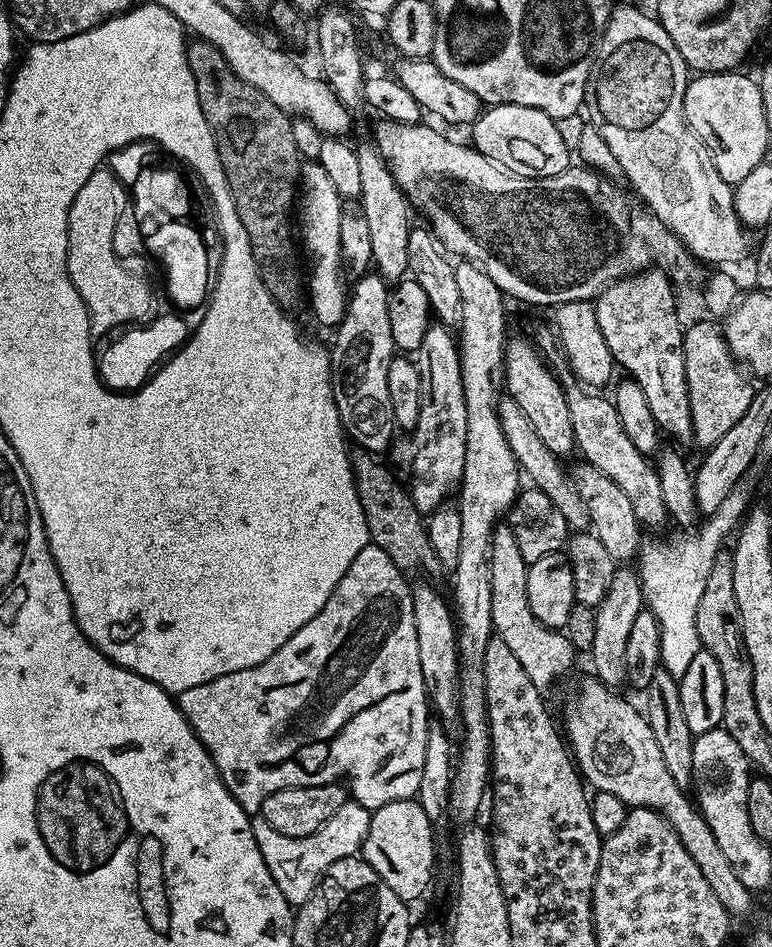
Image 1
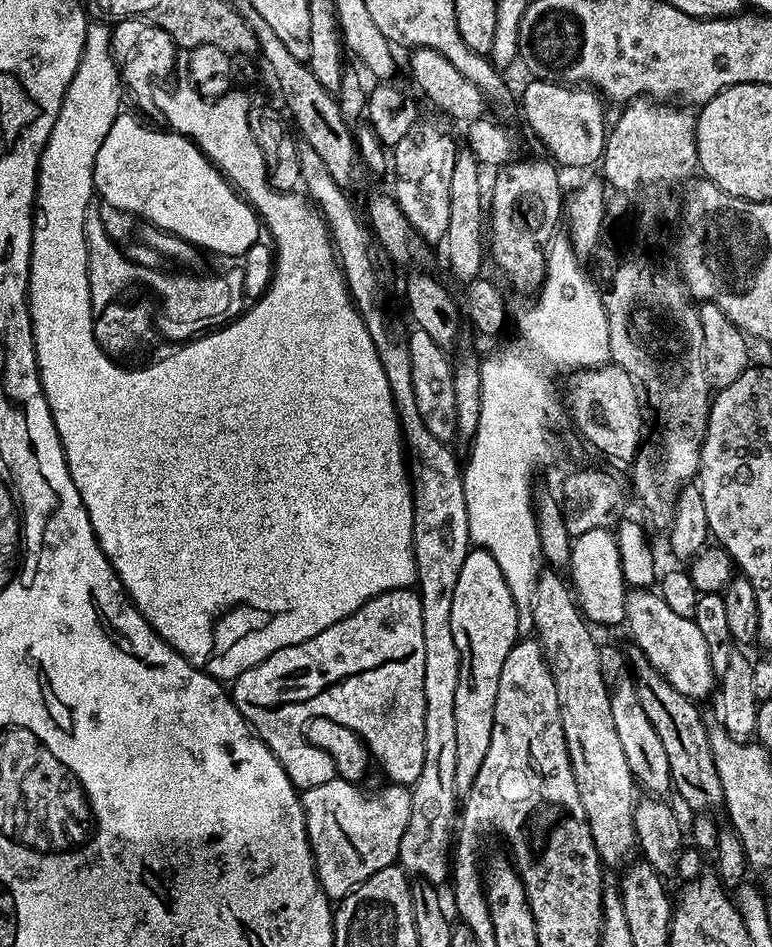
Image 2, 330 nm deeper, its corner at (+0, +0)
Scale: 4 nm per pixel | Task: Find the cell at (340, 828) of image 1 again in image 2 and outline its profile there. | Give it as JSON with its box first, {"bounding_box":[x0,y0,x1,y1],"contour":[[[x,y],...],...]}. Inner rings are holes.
{"bounding_box":[300,778,412,902],"contour":[[[337,778],[300,792],[316,877],[333,902],[343,900],[366,878],[393,867],[400,859],[402,834],[406,834],[406,822],[410,822],[412,789],[394,783],[387,787],[367,796],[355,783]]]}

